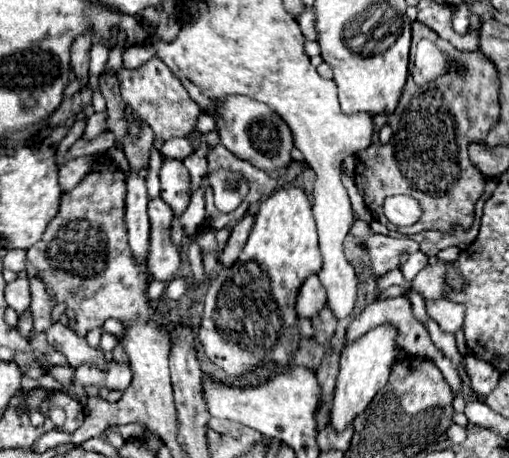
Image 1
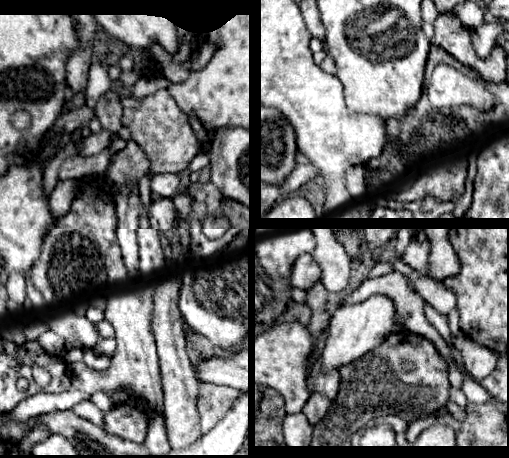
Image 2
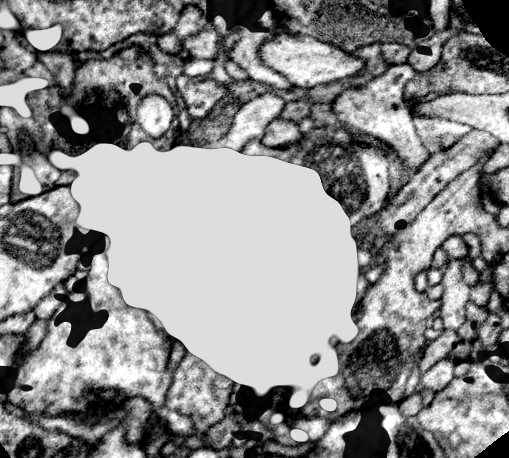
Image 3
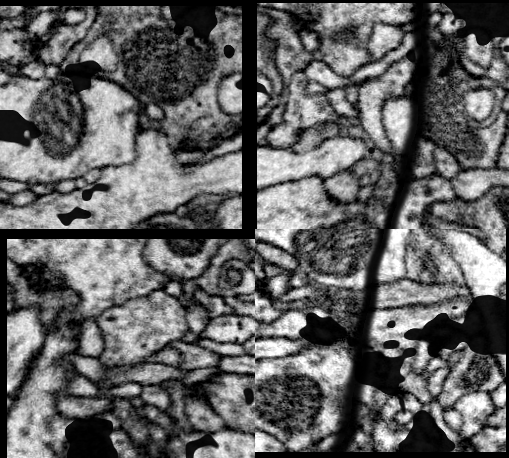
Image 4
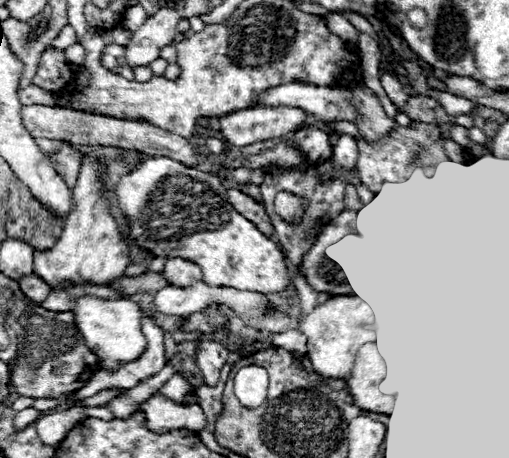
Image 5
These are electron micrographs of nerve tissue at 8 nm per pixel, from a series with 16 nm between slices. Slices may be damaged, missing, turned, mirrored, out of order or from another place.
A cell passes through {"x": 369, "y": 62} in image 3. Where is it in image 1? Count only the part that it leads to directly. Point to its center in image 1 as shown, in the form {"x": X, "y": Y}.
{"x": 327, "y": 441}

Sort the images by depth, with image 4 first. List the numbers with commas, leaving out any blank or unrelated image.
4, 1, 3, 2, 5

